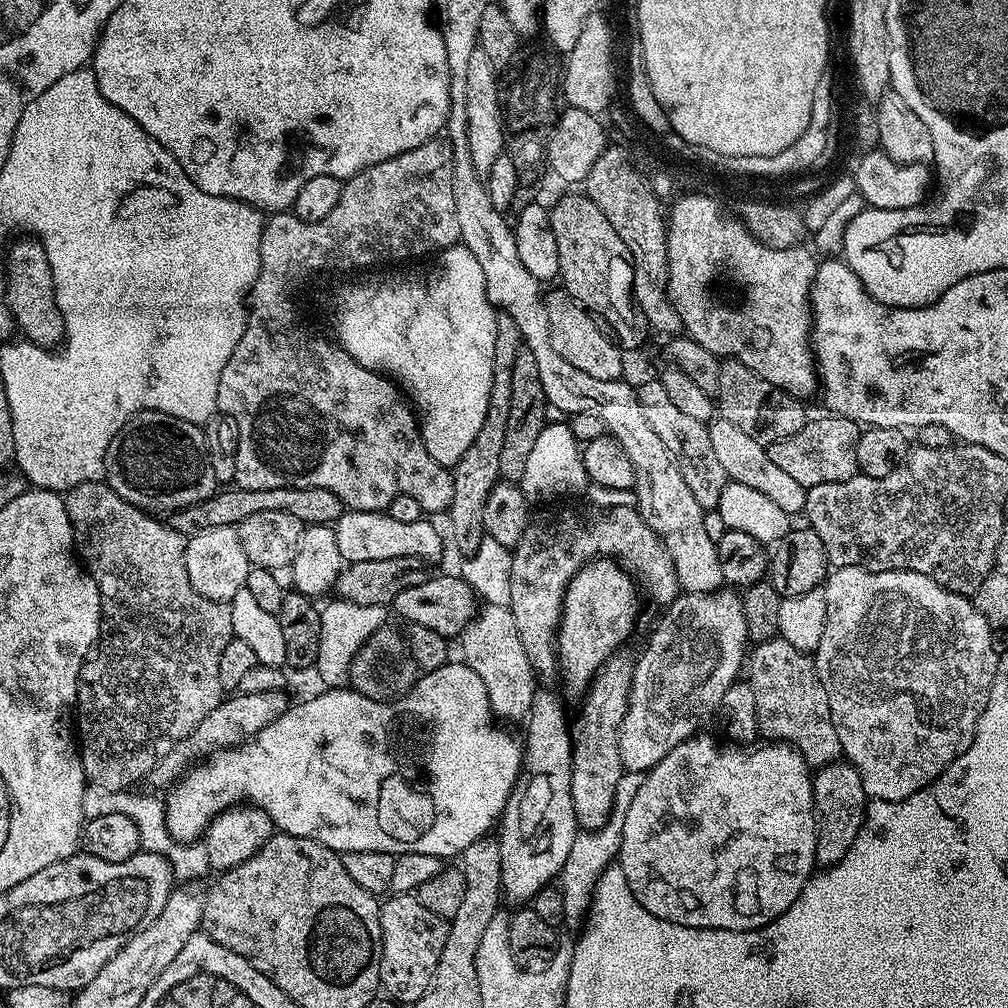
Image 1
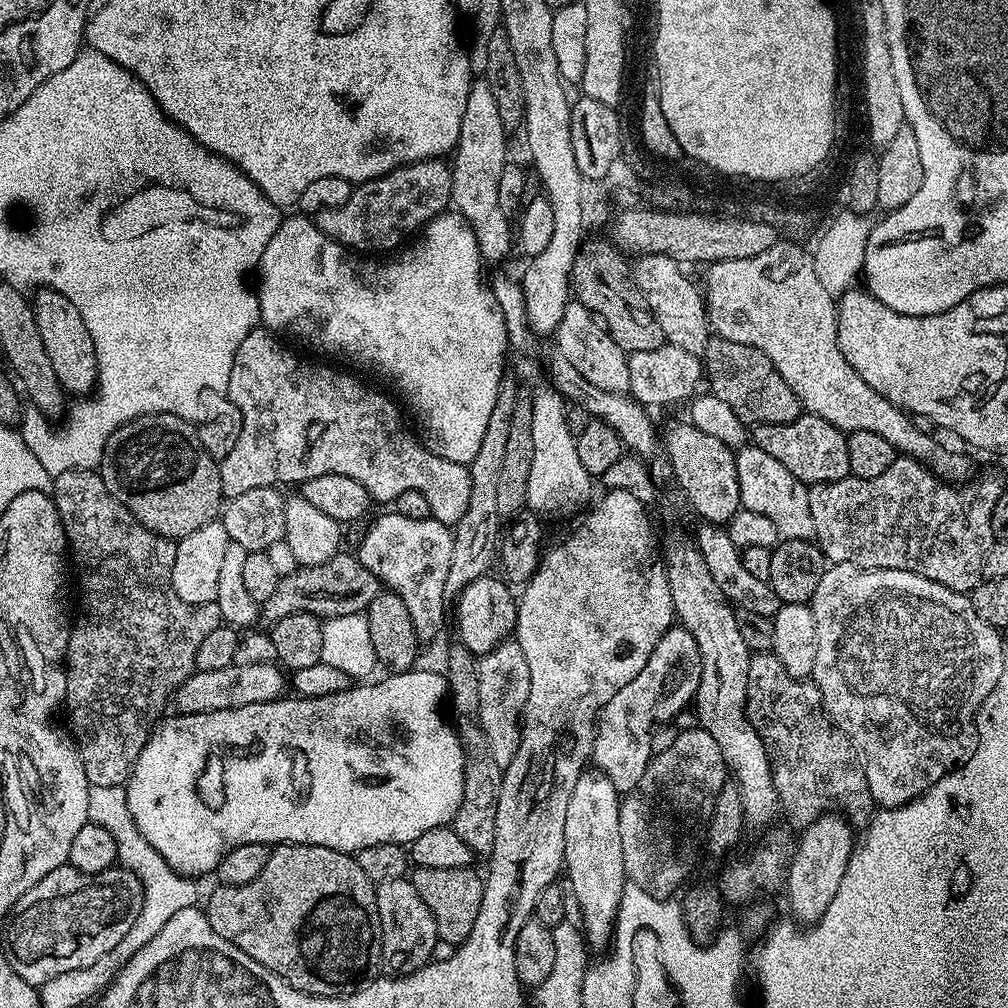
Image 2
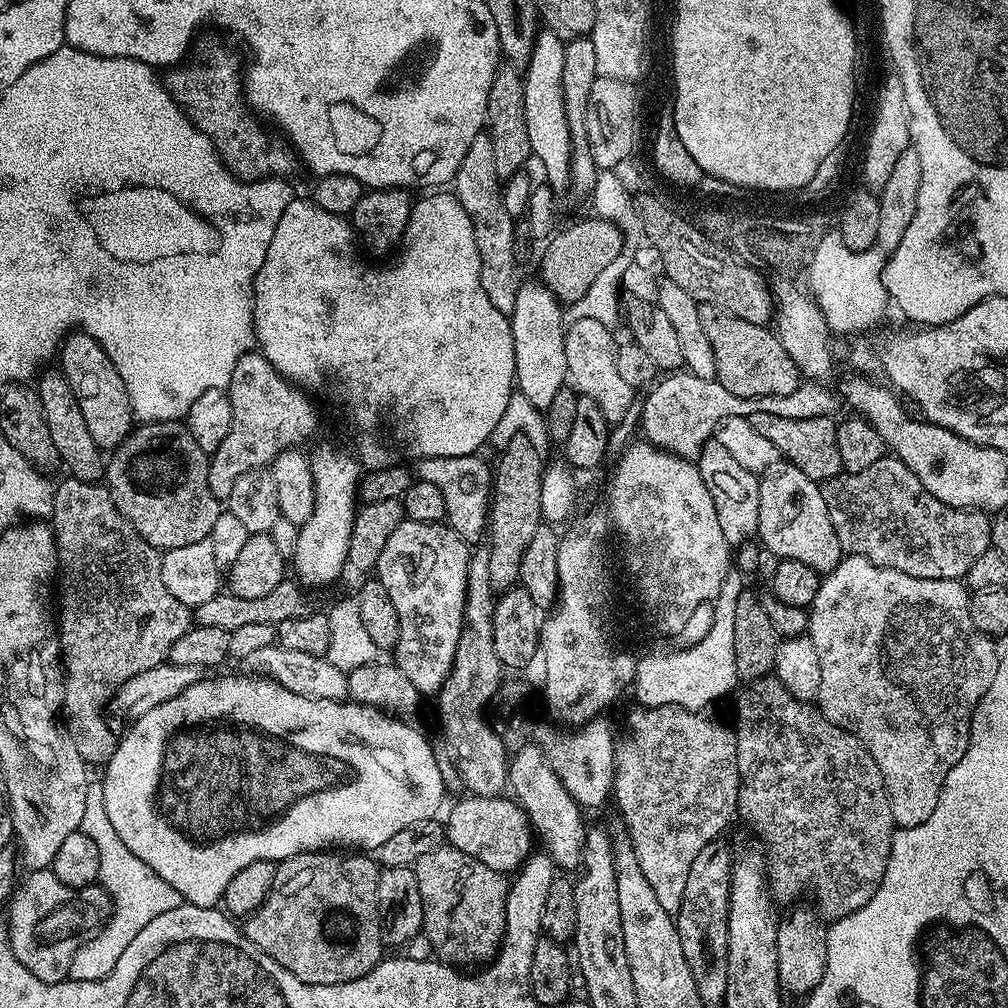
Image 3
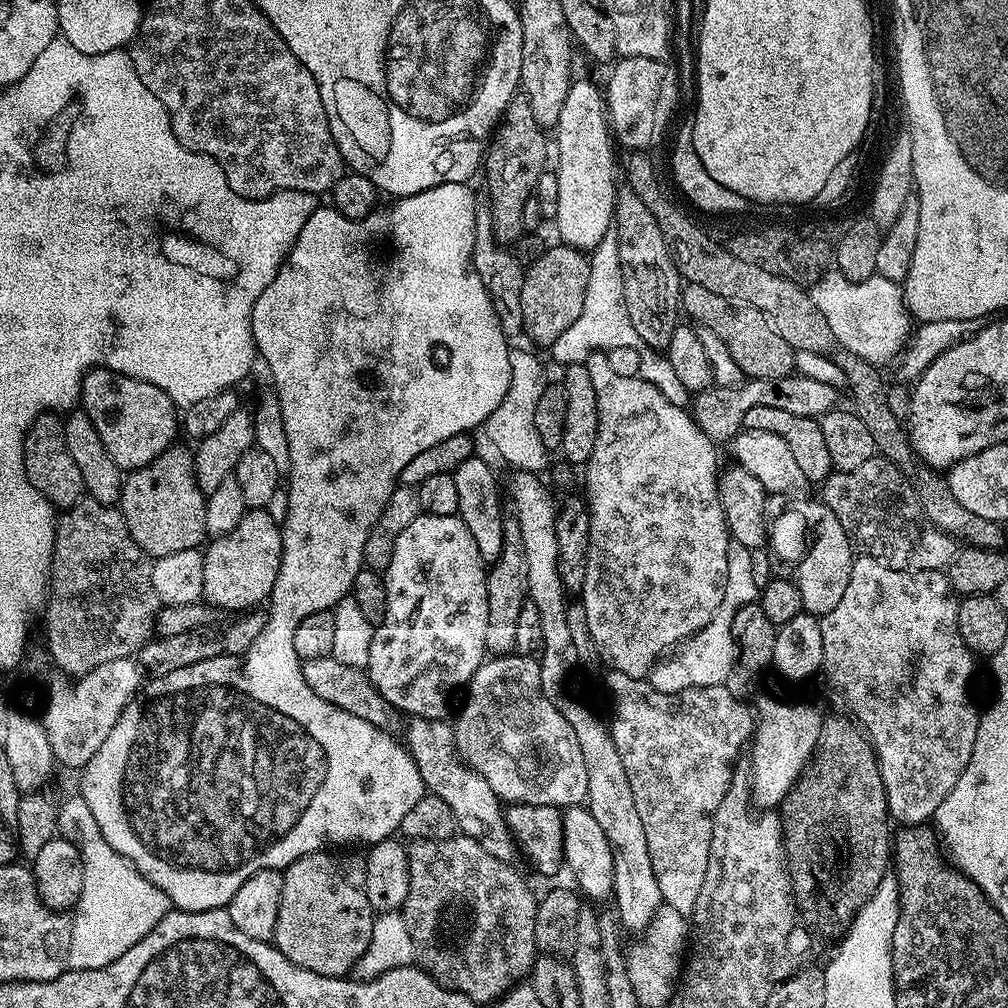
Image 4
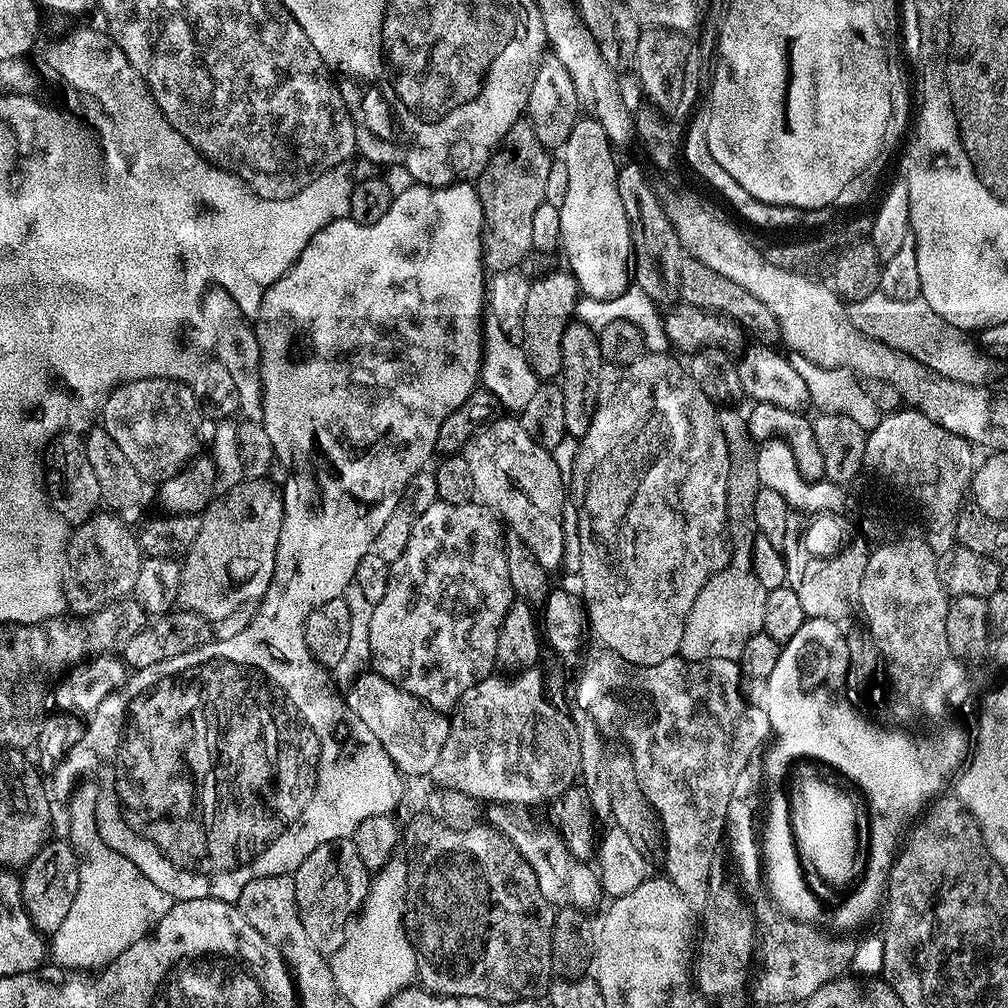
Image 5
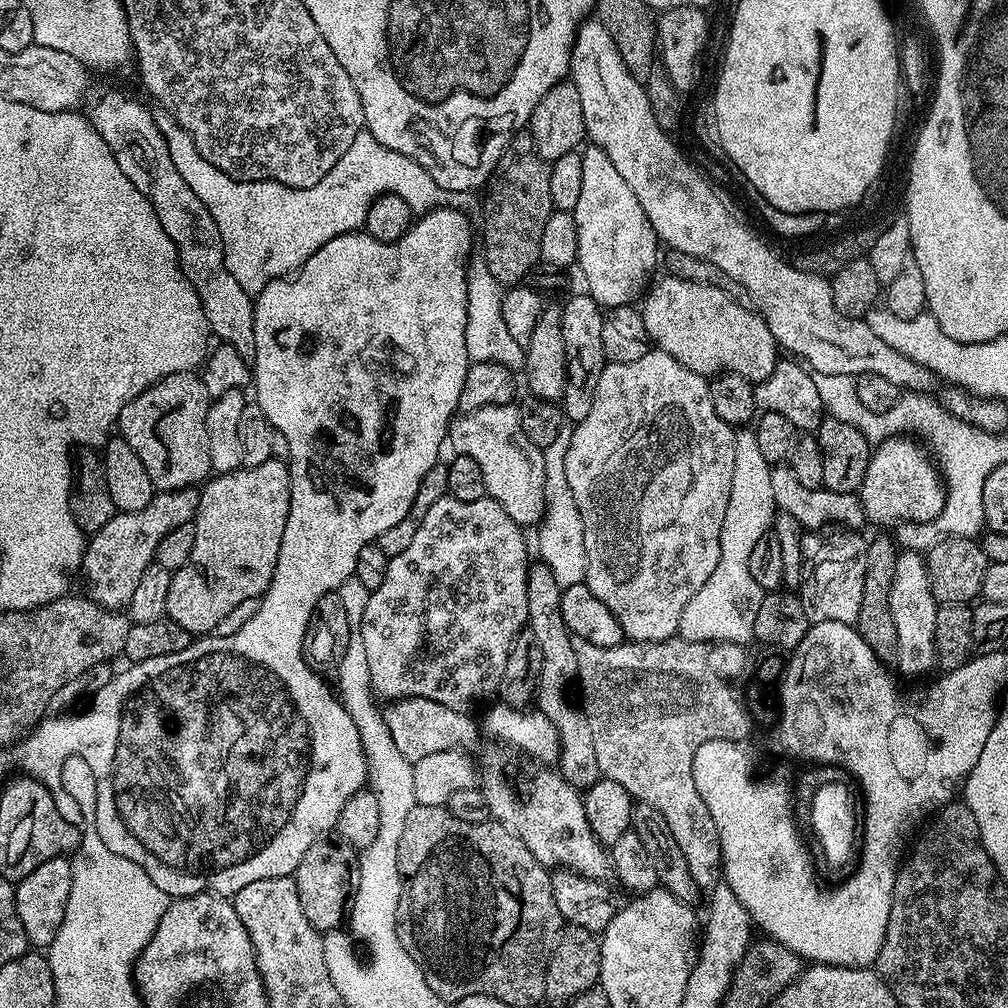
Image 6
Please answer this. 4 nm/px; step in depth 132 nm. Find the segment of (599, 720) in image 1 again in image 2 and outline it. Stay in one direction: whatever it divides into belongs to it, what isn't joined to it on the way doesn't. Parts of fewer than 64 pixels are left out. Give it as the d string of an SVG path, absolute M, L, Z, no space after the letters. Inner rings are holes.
M585 770L578 782L574 782L574 790L566 806L563 871L566 876L568 872L567 887L571 899L581 910L580 924L584 938L593 949L603 944L605 947L611 941L626 883L620 829L621 803L621 793L617 792L614 782L610 782L604 772Z

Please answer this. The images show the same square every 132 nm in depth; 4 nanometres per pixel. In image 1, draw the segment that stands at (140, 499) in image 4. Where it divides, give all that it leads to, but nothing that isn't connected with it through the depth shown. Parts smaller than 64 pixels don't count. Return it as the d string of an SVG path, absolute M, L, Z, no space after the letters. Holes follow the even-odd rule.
M140 412L114 434L104 459L104 476L109 488L113 488L126 502L143 508L152 514L167 514L185 508L194 502L210 498L218 490L214 470L208 464L204 444L204 428L182 418L174 418L165 412Z

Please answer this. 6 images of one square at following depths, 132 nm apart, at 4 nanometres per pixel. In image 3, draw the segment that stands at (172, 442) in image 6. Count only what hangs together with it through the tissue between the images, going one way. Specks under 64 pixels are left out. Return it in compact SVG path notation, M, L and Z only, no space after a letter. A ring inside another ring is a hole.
M72 330L64 337L58 349L59 360L59 371L64 373L66 382L70 382L74 398L78 398L78 407L82 410L82 418L86 418L90 438L94 438L101 450L119 448L134 427L132 403L126 386L118 370L114 370L114 362L110 362L104 347L90 333Z

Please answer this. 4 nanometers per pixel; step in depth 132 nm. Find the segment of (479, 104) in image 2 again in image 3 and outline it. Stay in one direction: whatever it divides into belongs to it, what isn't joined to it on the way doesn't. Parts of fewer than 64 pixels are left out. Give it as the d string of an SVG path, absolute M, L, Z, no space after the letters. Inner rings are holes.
M481 134L474 138L474 142L470 142L470 150L466 150L466 158L462 158L462 166L458 166L456 171L454 194L458 202L462 202L462 210L470 214L470 222L474 226L482 290L486 290L486 298L490 298L497 310L502 310L504 316L510 317L522 276L516 273L516 228L512 225L515 224L514 217L506 214L506 206L502 206L502 177L498 170L494 170L494 142L491 136Z

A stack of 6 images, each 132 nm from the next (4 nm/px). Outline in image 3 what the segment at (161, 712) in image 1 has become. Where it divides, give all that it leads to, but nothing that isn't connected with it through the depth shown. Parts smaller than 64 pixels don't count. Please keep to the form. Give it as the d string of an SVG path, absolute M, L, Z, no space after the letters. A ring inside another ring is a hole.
M67 478L59 485L55 485L53 494L52 494L52 514L50 517L50 527L52 533L56 536L56 558L58 561L58 604L60 600L60 612L58 608L58 631L60 634L60 658L62 661L62 671L64 674L64 703L62 705L62 720L66 725L70 738L74 742L74 746L78 746L78 754L82 754L84 763L89 766L103 766L108 763L108 759L114 754L116 745L118 743L117 733L112 733L108 729L108 724L104 721L104 712L106 716L106 709L109 707L112 695L117 692L117 690L122 687L126 681L130 678L134 678L134 674L142 674L142 670L150 670L154 666L165 663L168 660L168 655L170 654L170 646L174 646L174 642L178 642L178 638L182 638L182 634L186 634L189 628L193 627L194 624L194 612L193 609L187 608L182 602L178 602L178 598L174 598L174 594L170 594L170 590L166 590L166 582L162 582L162 552L161 549L150 546L150 542L146 542L146 538L142 538L142 534L138 534L138 530L134 530L134 526L130 526L130 522L120 513L118 506L113 502L111 494L109 494L107 487L100 482L89 482L86 480L78 480L75 478Z

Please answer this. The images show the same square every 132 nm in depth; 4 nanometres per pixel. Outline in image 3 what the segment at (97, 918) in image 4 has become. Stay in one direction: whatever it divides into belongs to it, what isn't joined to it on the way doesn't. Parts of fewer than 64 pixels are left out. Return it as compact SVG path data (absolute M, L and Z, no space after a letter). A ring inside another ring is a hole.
M89 783L86 790L86 810L82 813L80 831L86 834L86 838L94 841L98 846L98 884L108 892L112 899L112 915L95 934L89 935L88 941L76 951L72 959L72 965L68 971L73 980L85 980L94 982L106 978L118 958L122 958L122 950L134 942L134 937L142 931L142 926L154 922L158 914L166 914L166 910L174 910L182 903L178 890L170 886L170 882L162 882L142 858L137 858L118 833L114 831L114 825L106 814L104 805L104 790L99 783Z

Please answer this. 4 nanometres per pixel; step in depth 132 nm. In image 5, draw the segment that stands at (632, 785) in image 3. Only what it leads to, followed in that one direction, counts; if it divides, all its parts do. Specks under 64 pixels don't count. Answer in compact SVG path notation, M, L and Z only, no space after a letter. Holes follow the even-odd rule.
M599 651L585 662L580 678L575 681L575 703L586 709L605 733L616 731L625 740L623 743L633 759L638 786L662 829L664 856L668 859L667 879L678 886L688 904L707 905L708 883L714 871L712 859L716 856L716 843L719 840L721 843L726 830L730 794L734 794L738 774L753 763L755 756L752 755L764 739L766 742L772 736L768 712L744 699L740 691L740 665L735 660L685 660L674 655L666 658L666 662L643 668L613 652Z

